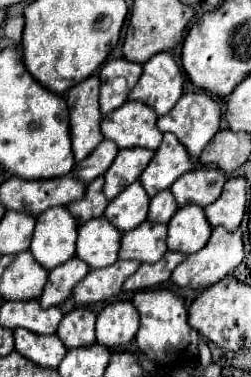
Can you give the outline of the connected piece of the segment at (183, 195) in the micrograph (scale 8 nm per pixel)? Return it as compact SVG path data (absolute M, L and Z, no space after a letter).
M211 169L189 171L171 185L171 193L179 207L191 203L199 207L207 207L209 203L219 199L225 181L227 177L219 171L211 171Z

